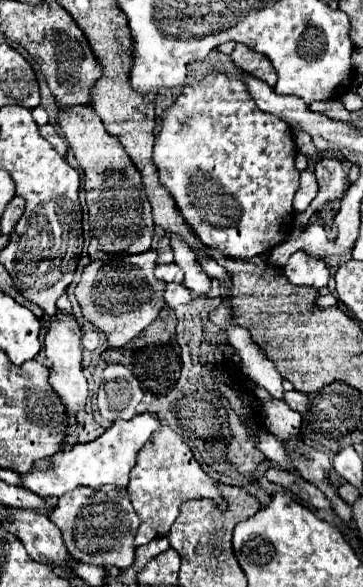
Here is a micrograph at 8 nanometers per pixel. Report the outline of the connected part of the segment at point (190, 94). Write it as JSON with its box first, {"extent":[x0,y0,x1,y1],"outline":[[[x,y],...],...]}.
{"extent":[154,72,300,260],"outline":[[[212,72],[202,82],[194,84],[194,86],[184,86],[182,92],[180,92],[180,96],[176,98],[174,106],[168,108],[162,114],[162,128],[160,128],[160,134],[158,134],[156,142],[154,142],[154,164],[158,168],[160,182],[172,194],[172,198],[174,198],[176,206],[180,208],[180,214],[184,216],[184,220],[188,222],[188,226],[196,232],[196,236],[208,248],[220,250],[224,256],[230,256],[230,258],[236,258],[236,260],[256,258],[256,256],[272,250],[274,246],[282,244],[290,236],[290,232],[294,228],[292,198],[294,198],[294,194],[298,190],[298,184],[300,184],[300,172],[294,166],[294,158],[296,158],[296,144],[294,144],[294,136],[292,136],[292,130],[288,128],[288,124],[284,120],[280,120],[278,116],[274,116],[274,114],[262,112],[256,106],[256,102],[252,100],[252,96],[246,92],[246,86],[242,84],[242,80],[234,78],[234,76],[226,76],[224,72]]]}

